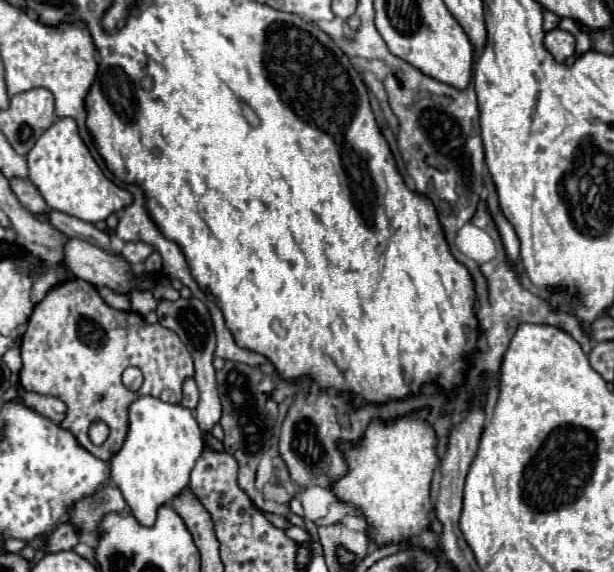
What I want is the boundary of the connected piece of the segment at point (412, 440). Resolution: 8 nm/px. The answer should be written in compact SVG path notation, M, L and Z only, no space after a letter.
M414 413L390 423L372 421L358 447L340 443L346 451L350 471L334 485L334 493L344 503L352 503L362 511L378 545L398 543L400 539L410 537L412 545L440 551L436 535L428 531L426 517L430 511L430 481L438 461L438 439L434 429L424 423L424 417L426 413Z

